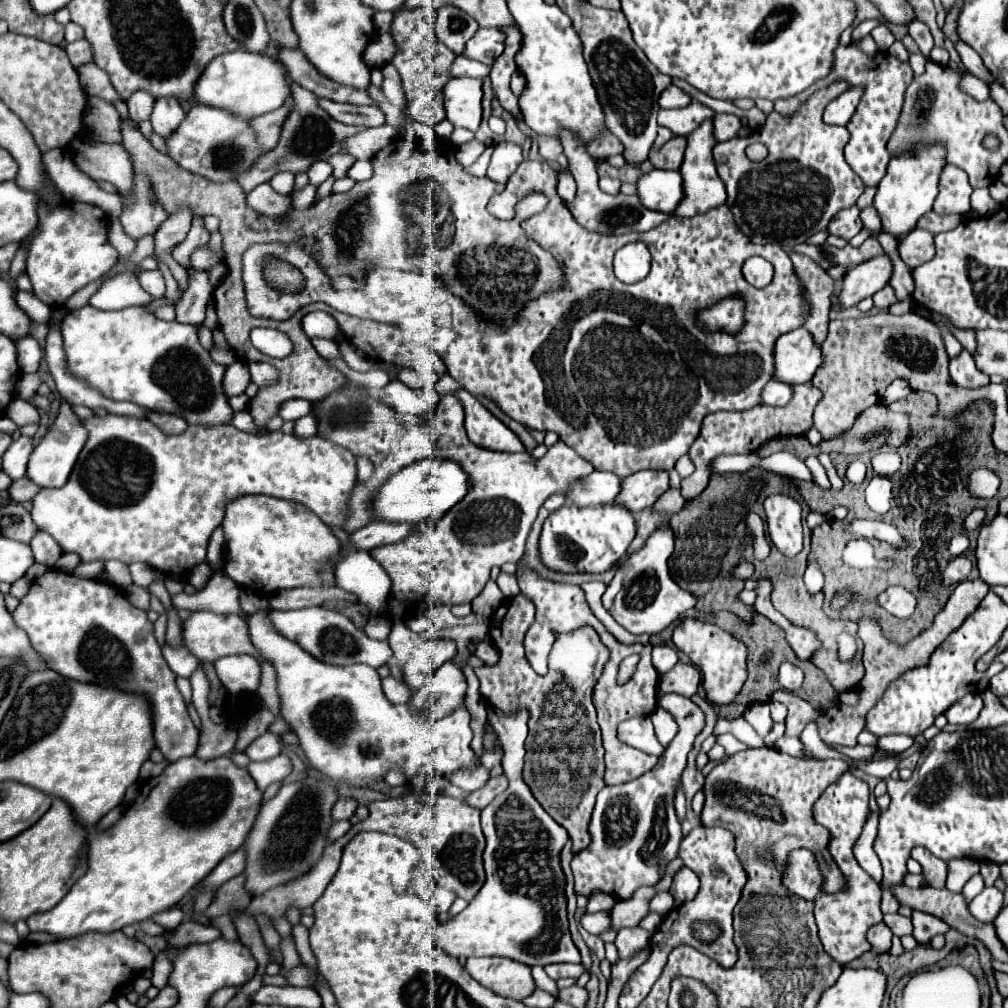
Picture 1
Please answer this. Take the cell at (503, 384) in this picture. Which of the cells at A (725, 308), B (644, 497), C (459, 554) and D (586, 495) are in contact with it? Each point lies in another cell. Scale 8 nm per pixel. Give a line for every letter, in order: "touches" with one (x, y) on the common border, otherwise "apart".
A: touches (716, 302)
B: touches (644, 470)
C: touches (578, 453)
D: touches (610, 471)

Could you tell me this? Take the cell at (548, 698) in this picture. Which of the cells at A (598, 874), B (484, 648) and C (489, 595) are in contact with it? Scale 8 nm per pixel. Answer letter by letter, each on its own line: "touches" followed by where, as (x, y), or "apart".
A: touches (590, 821)
B: touches (497, 651)
C: touches (495, 609)

